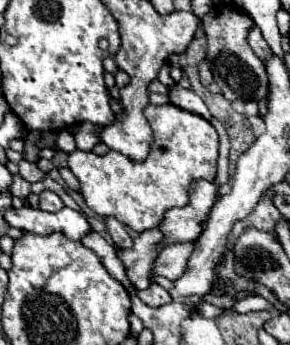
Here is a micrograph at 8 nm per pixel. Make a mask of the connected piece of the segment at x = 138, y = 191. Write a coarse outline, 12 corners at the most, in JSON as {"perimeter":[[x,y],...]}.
{"perimeter":[[148,104],[146,160],[68,154],[88,208],[138,234],[216,176],[218,132]]}

